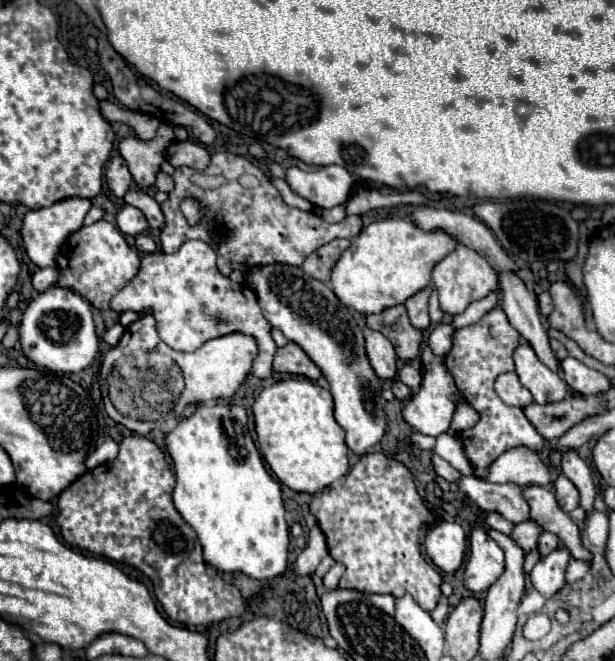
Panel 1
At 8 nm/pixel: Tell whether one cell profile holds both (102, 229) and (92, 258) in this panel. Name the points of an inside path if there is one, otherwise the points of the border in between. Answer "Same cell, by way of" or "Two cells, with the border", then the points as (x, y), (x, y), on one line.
Same cell, by way of (97, 234)

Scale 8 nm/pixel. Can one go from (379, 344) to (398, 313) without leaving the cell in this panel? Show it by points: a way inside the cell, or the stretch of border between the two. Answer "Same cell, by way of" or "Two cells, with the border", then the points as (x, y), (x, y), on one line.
Two cells, with the border (367, 329), (379, 331), (379, 333), (382, 333), (391, 341), (400, 363)

